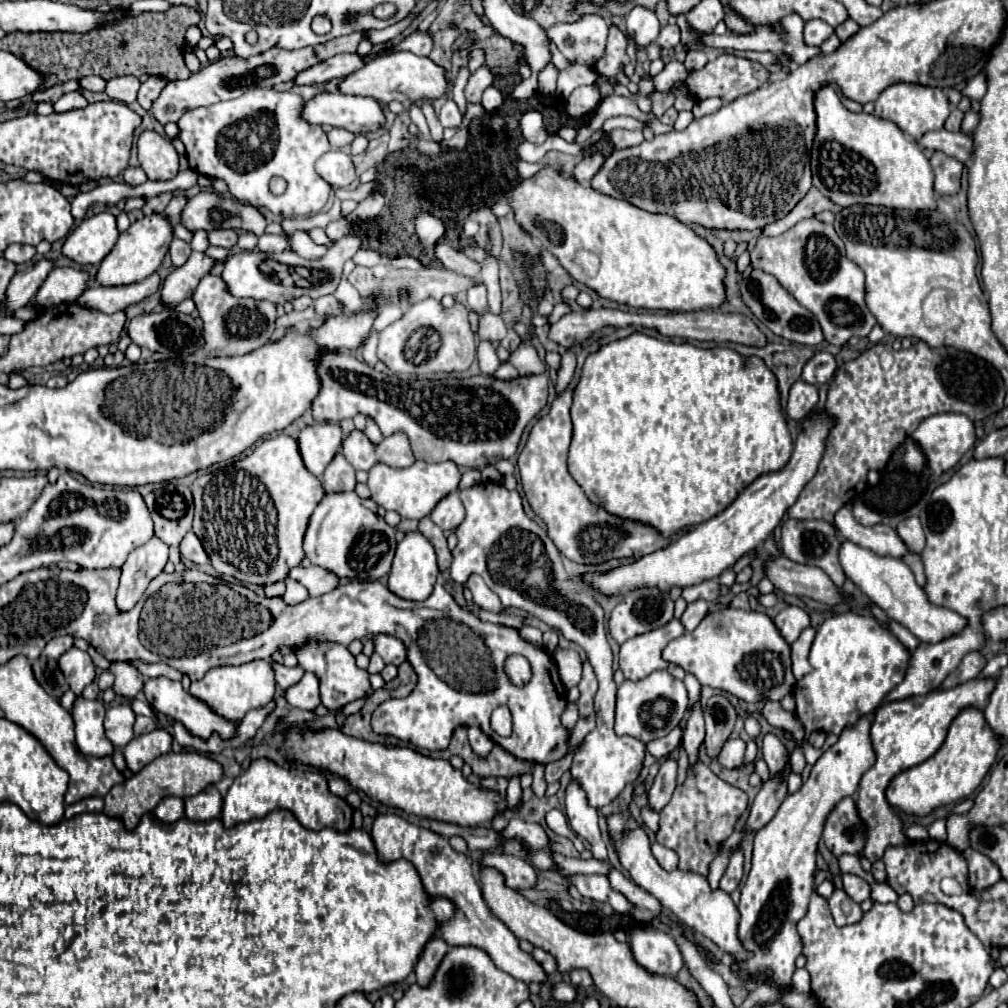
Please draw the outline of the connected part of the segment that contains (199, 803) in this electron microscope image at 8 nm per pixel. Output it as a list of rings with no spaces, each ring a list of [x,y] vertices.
[[[210,785],[202,793],[184,799],[186,803],[186,817],[190,821],[210,821],[216,819],[222,811],[222,795],[220,791]]]

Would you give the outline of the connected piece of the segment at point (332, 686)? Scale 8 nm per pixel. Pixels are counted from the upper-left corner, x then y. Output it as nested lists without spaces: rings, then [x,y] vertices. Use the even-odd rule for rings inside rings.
[[[316,641],[316,643],[306,643],[306,645],[296,647],[294,653],[298,657],[298,665],[306,673],[314,673],[320,679],[322,705],[326,705],[330,711],[340,711],[346,703],[360,699],[368,693],[368,689],[370,689],[368,673],[364,669],[356,667],[354,657],[350,655],[350,651],[344,645],[330,643],[330,641]]]

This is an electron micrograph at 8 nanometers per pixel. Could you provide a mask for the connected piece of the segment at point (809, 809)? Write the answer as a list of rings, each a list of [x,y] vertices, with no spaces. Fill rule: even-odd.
[[[862,717],[854,727],[844,729],[836,745],[824,751],[816,761],[802,789],[788,795],[774,819],[756,833],[752,871],[742,887],[742,897],[738,903],[738,939],[744,949],[752,953],[752,957],[732,963],[732,973],[742,981],[766,983],[772,979],[778,987],[792,985],[792,975],[796,971],[794,961],[802,953],[796,923],[806,915],[808,899],[814,891],[816,849],[822,837],[822,827],[832,807],[842,797],[856,793],[860,777],[876,761],[868,731],[868,717]]]

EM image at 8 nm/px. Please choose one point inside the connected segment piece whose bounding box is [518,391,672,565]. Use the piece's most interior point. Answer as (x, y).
(585, 533)

